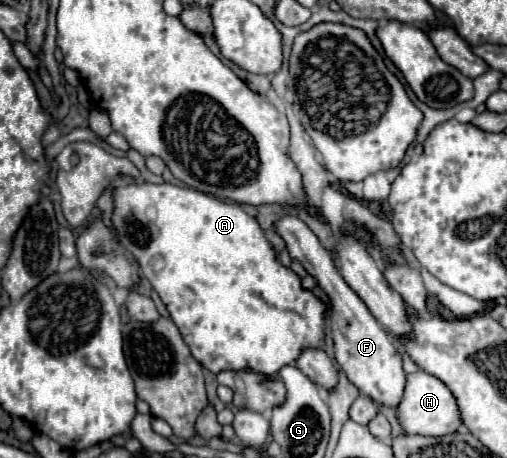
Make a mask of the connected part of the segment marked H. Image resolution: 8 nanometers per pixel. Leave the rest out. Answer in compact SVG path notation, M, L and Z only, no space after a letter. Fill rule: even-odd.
M414 372L406 374L406 388L402 394L402 400L396 406L396 418L406 434L420 434L420 436L444 436L450 432L456 432L460 422L458 406L452 396L452 392L428 372Z

